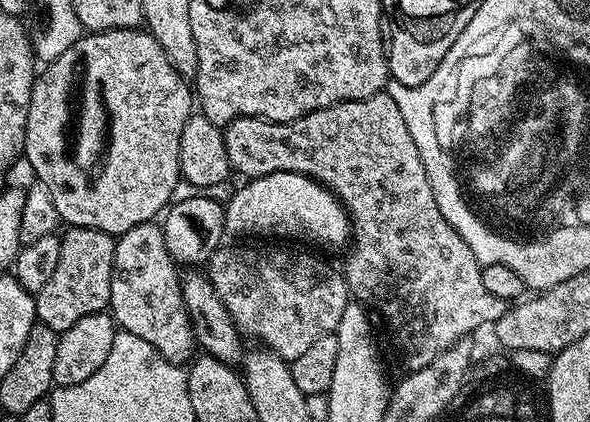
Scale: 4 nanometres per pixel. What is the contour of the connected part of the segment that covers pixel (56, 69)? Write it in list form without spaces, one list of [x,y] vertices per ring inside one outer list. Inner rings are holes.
[[[108,29],[102,33],[86,32],[74,45],[63,51],[53,62],[46,64],[34,80],[31,91],[31,103],[27,111],[27,127],[25,128],[24,160],[29,160],[33,173],[40,184],[51,191],[51,199],[55,199],[55,208],[59,210],[62,222],[66,226],[78,229],[87,227],[95,231],[120,235],[131,231],[131,227],[139,227],[139,223],[147,223],[160,218],[167,206],[174,200],[177,185],[181,181],[179,167],[179,139],[183,139],[183,127],[187,127],[187,119],[195,112],[195,93],[190,82],[171,67],[171,59],[159,47],[159,43],[148,31],[135,29]]]

